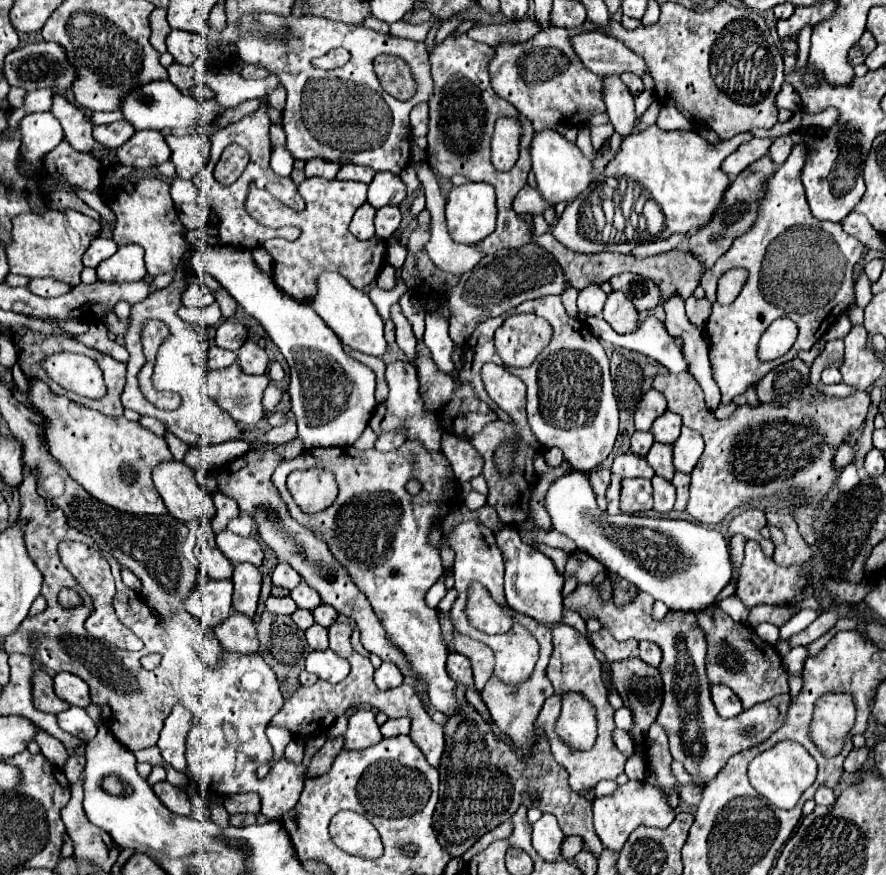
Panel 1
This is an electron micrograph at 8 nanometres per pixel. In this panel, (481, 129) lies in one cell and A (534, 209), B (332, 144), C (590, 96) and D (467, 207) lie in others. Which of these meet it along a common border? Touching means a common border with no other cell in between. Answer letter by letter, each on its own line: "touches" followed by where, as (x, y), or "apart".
A: touches (513, 200)
B: touches (430, 76)
C: touches (503, 97)
D: touches (495, 207)

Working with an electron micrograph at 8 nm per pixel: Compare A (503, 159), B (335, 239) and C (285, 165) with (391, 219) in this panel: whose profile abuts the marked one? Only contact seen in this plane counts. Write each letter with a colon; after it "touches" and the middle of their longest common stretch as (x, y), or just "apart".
A: apart
B: touches (380, 238)
C: apart

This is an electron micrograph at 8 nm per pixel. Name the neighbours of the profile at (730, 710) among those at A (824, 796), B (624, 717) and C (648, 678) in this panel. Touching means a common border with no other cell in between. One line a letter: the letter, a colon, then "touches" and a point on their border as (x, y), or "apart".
A: apart
B: apart
C: apart

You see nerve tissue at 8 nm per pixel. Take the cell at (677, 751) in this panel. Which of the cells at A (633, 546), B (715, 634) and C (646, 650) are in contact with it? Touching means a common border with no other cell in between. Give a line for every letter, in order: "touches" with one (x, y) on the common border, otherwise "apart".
A: touches (682, 610)
B: touches (706, 647)
C: touches (657, 645)

